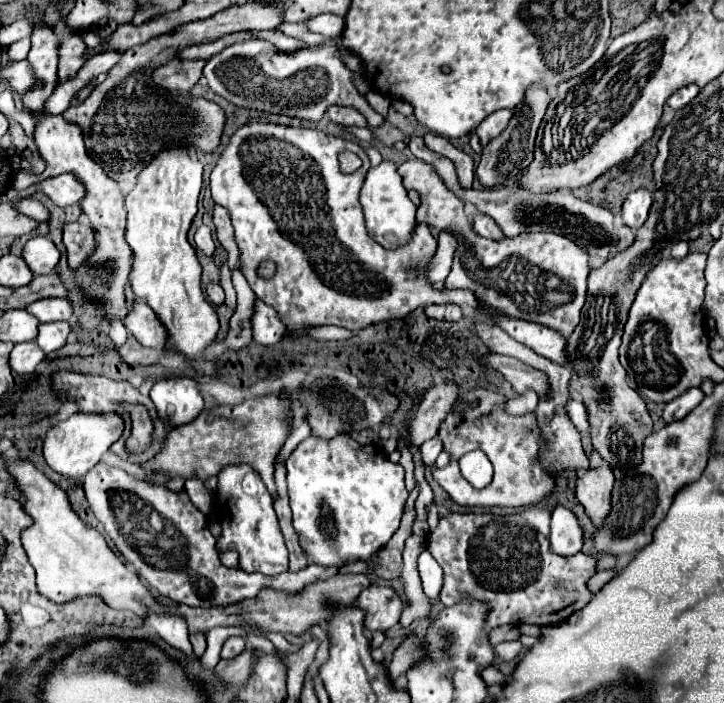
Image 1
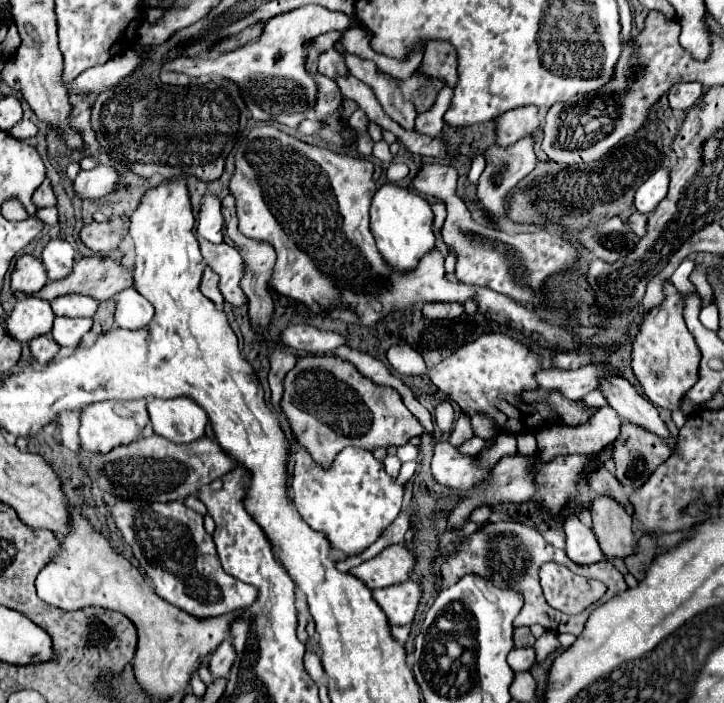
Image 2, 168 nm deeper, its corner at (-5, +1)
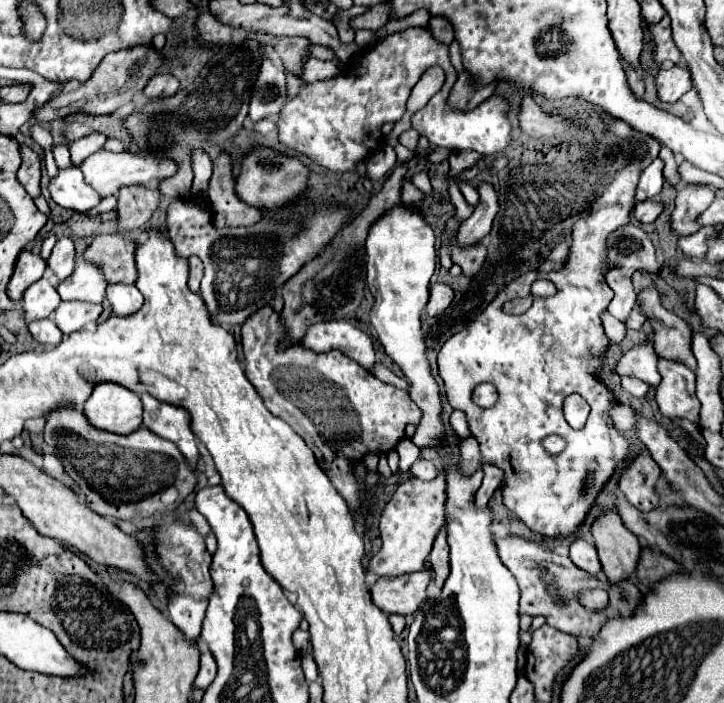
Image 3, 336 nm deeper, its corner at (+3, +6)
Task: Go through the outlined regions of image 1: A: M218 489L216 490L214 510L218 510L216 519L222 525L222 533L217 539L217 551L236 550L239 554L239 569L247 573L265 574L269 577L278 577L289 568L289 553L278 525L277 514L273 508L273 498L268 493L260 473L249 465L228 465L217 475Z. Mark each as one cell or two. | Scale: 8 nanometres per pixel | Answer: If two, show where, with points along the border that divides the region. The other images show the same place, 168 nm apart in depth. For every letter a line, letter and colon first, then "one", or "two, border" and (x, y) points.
A: one

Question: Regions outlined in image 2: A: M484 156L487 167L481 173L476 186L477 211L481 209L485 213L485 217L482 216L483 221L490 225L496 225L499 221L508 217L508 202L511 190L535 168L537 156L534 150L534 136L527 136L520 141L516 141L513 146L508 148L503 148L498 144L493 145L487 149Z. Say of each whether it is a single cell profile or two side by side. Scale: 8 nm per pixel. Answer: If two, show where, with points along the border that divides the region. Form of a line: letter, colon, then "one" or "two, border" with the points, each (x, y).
A: one

